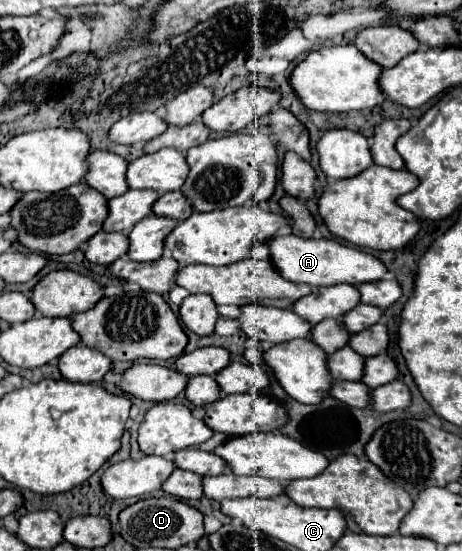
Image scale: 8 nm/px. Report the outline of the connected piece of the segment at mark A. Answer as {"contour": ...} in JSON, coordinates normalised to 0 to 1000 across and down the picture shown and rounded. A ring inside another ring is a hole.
{"contour":[[[623,425],[623,428],[597,428],[580,439],[589,457],[589,475],[597,490],[610,497],[610,505],[645,515],[667,515],[675,521],[723,519],[723,515],[788,515],[788,512],[818,512],[840,505],[840,490],[814,465],[784,457],[775,450],[736,443],[714,432],[693,436],[658,436],[649,428]]]}

